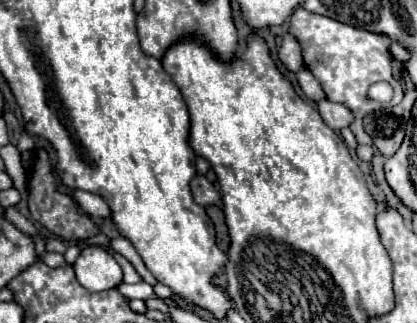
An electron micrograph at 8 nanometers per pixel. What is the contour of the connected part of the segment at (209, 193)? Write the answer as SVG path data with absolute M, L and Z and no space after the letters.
M197 174L193 180L191 180L191 192L193 192L193 200L199 204L199 206L209 206L209 204L217 204L221 200L221 194L213 188L213 184Z

